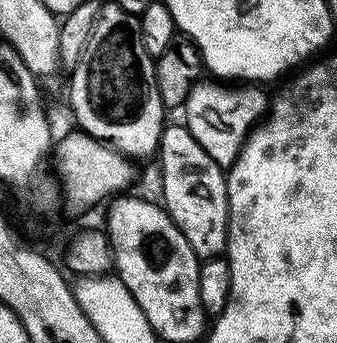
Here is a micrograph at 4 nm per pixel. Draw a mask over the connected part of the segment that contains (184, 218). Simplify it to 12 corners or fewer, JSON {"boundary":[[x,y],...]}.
{"boundary":[[186,125],[159,139],[162,206],[201,261],[227,249],[224,168]]}

